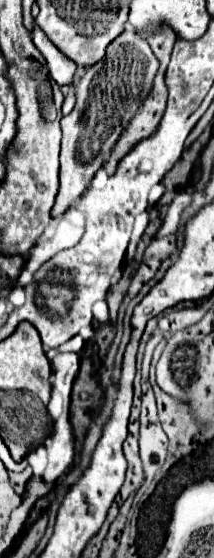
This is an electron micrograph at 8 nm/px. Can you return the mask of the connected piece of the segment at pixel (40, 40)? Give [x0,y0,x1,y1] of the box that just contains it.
[32,26,78,86]

